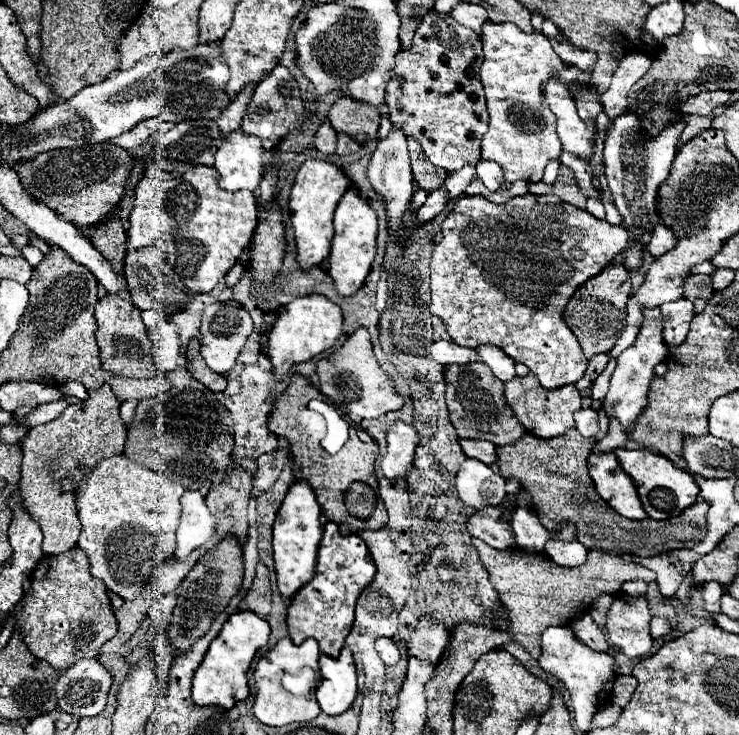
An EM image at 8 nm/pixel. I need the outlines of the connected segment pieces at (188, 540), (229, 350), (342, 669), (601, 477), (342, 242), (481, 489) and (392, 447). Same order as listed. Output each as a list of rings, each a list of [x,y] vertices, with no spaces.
[[[185,491],[185,495],[181,497],[181,505],[183,515],[177,529],[177,561],[185,561],[189,553],[205,545],[217,529],[215,515],[209,511],[209,507],[205,505],[205,497],[199,491]]]
[[[223,301],[223,303],[207,305],[203,309],[201,329],[199,329],[201,355],[207,363],[207,367],[219,375],[227,375],[233,369],[235,359],[241,353],[241,349],[243,349],[243,345],[251,333],[253,333],[253,321],[247,315],[247,311],[243,311],[243,307],[239,307],[235,301]]]
[[[343,647],[337,659],[321,655],[319,675],[321,679],[315,693],[321,711],[327,715],[341,715],[353,705],[357,697],[357,673],[351,651]]]
[[[615,453],[589,455],[587,465],[589,465],[589,475],[595,483],[597,493],[619,515],[623,515],[627,519],[647,517],[647,513],[643,511],[643,505],[639,503],[639,495],[635,491],[635,485],[631,483],[631,477],[619,467]]]
[[[351,187],[337,205],[335,211],[335,235],[331,241],[331,255],[329,255],[329,275],[339,295],[349,297],[353,295],[365,281],[371,261],[375,257],[375,237],[377,237],[377,215],[369,207],[369,203]]]
[[[465,459],[461,463],[455,485],[457,497],[473,509],[501,505],[507,495],[505,479],[499,473],[495,473],[489,465],[477,459]]]
[[[395,421],[387,431],[387,453],[381,459],[381,469],[385,477],[397,479],[405,477],[413,465],[413,455],[419,445],[419,435],[413,425]]]

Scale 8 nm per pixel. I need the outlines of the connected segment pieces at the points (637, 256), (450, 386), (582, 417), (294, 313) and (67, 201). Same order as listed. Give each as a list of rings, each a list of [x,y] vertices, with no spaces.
[[[627,111],[627,113],[623,113],[623,115],[619,115],[611,121],[611,129],[605,137],[603,157],[605,157],[607,185],[611,189],[613,203],[617,207],[617,211],[621,213],[623,221],[627,223],[629,231],[633,233],[633,241],[635,241],[635,245],[629,247],[623,253],[625,263],[629,265],[631,271],[637,271],[643,265],[641,237],[649,231],[643,225],[649,225],[651,221],[659,221],[659,215],[657,215],[659,187],[663,185],[663,181],[669,175],[669,169],[671,169],[671,163],[673,163],[673,157],[675,157],[675,149],[677,149],[677,141],[679,141],[679,135],[681,135],[683,127],[685,127],[685,115],[679,119],[679,123],[673,123],[673,125],[665,127],[659,137],[649,141],[639,131],[637,117]]]
[[[465,363],[465,365],[447,365],[445,371],[445,399],[449,409],[449,419],[459,437],[469,439],[485,439],[495,445],[511,445],[525,435],[525,427],[515,419],[511,409],[505,405],[503,383],[491,373],[491,369],[481,363]]]
[[[579,409],[575,413],[575,429],[583,437],[593,437],[599,431],[599,417],[595,409]]]
[[[307,295],[303,299],[293,299],[289,305],[281,307],[277,321],[267,335],[267,357],[271,359],[271,371],[275,381],[285,379],[289,369],[297,363],[309,361],[315,355],[331,349],[339,335],[343,333],[343,315],[335,303],[323,299],[321,295]]]
[[[95,143],[77,149],[53,149],[33,157],[31,161],[17,163],[13,169],[27,195],[81,229],[103,221],[107,211],[123,199],[123,187],[127,183],[127,175],[131,173],[131,159],[133,157],[121,147]]]

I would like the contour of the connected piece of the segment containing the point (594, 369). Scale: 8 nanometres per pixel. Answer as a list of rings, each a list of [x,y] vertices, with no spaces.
[[[599,353],[599,355],[591,357],[591,359],[589,359],[589,367],[587,367],[587,371],[585,371],[585,377],[583,377],[579,383],[575,383],[577,389],[583,391],[583,389],[591,387],[591,383],[597,379],[597,375],[605,369],[607,361],[609,361],[609,355],[607,355],[607,353]]]

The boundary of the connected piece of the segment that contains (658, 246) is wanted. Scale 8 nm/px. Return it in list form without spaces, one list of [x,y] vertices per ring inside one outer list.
[[[659,223],[659,225],[653,229],[651,241],[647,243],[645,249],[647,249],[653,257],[661,257],[663,253],[671,251],[675,245],[677,245],[677,237],[675,237],[673,229],[669,229],[667,225]]]

